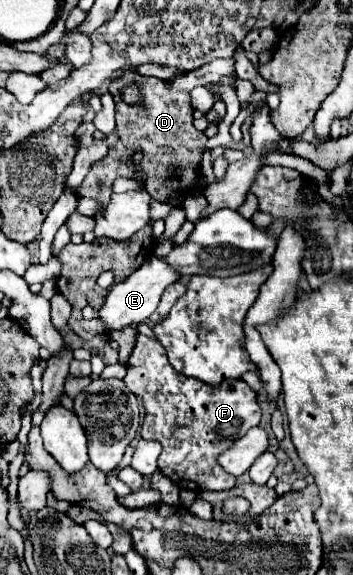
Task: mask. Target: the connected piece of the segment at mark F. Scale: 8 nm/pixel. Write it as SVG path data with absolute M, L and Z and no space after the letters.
M137 334L135 348L127 362L127 376L123 378L127 388L143 400L145 406L145 418L141 424L141 436L145 440L157 440L163 446L163 452L159 456L159 470L175 482L183 490L227 490L235 486L235 476L225 474L223 468L219 468L217 458L231 448L231 444L245 436L249 428L257 426L261 420L261 408L257 404L257 394L243 382L243 380L223 380L219 386L203 384L201 380L183 376L175 372L167 360L165 348L143 334Z

